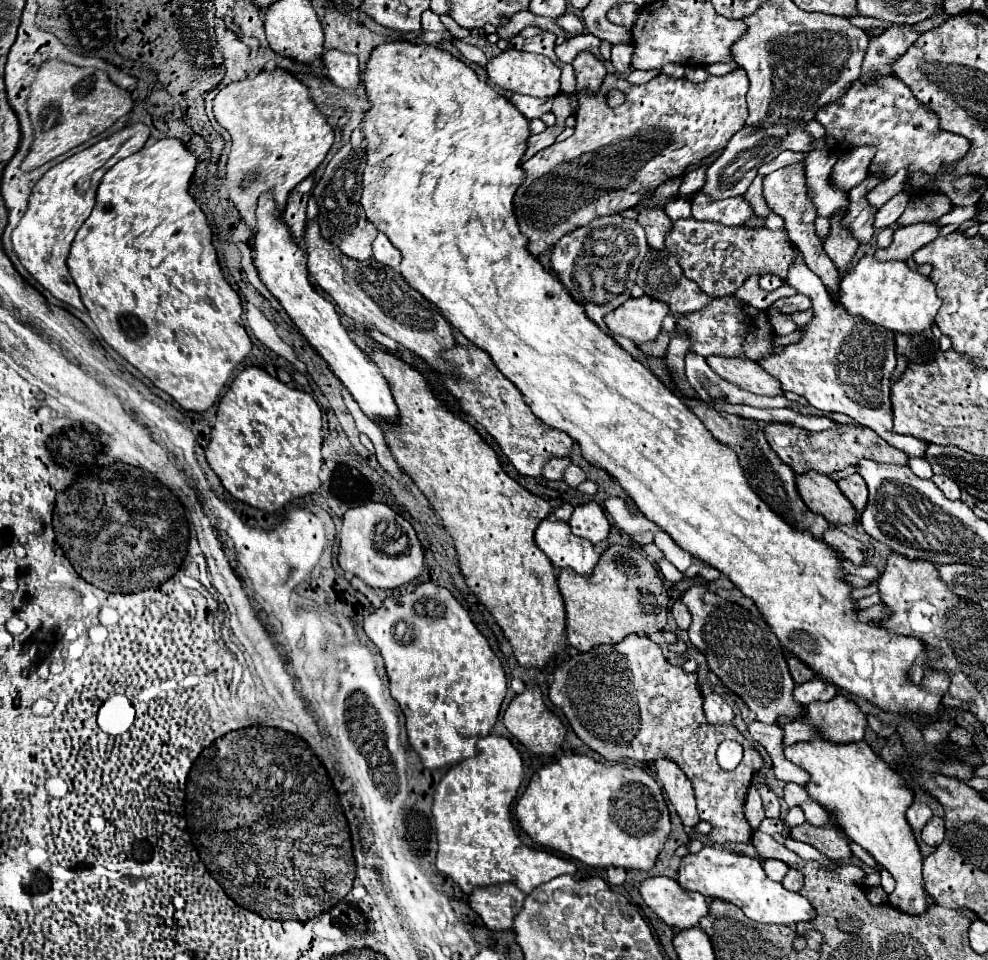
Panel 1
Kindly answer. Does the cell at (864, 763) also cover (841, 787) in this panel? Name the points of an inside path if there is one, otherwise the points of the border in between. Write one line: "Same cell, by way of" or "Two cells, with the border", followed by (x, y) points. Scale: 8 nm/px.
Same cell, by way of (850, 776)

